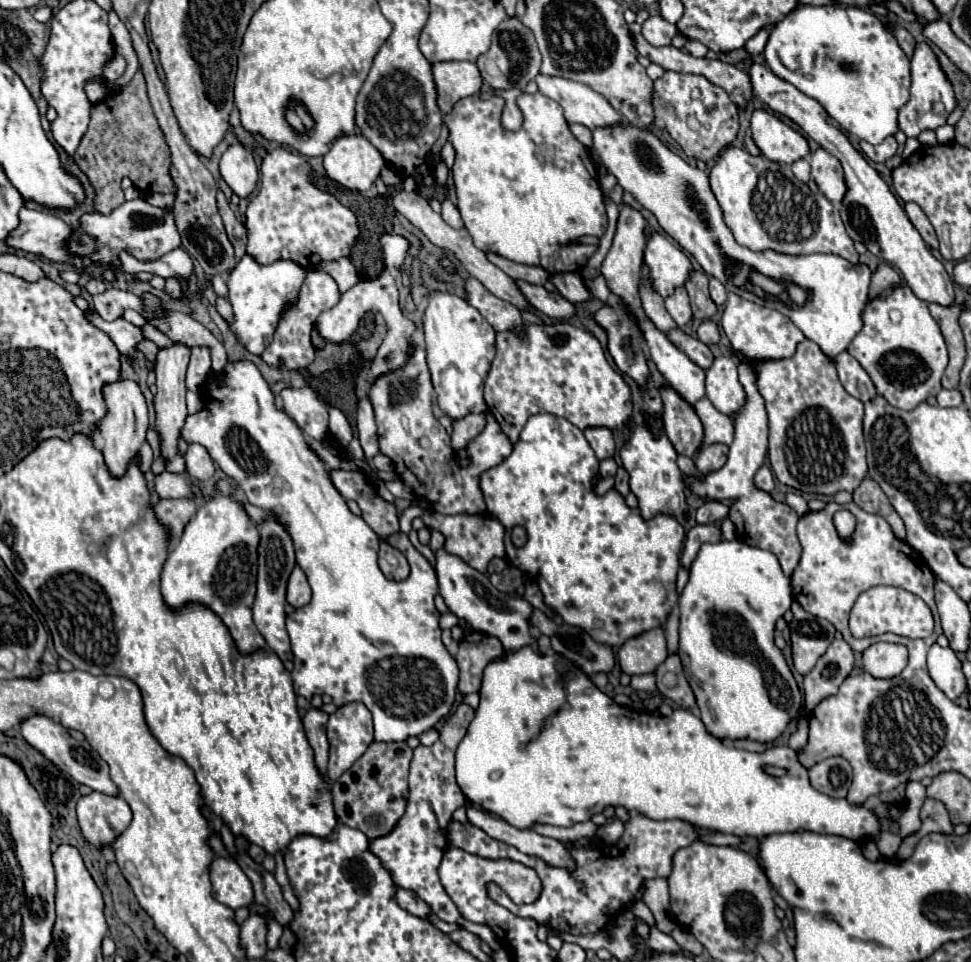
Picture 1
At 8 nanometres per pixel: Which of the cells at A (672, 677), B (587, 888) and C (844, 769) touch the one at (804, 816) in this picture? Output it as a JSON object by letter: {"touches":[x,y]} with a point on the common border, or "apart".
{"A":{"touches":[683,708]},"B":{"touches":[664,819]},"C":{"touches":[819,790]}}

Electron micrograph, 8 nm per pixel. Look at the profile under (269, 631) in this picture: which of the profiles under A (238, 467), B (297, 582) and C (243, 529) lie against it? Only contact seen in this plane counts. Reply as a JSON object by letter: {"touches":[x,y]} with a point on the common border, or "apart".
{"A":{"touches":[287,534]},"B":{"touches":[287,583]},"C":{"touches":[256,591]}}

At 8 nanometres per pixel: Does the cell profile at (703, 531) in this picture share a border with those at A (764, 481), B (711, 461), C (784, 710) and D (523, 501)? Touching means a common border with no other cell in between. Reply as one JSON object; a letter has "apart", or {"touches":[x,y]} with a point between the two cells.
{"A":"apart","B":"apart","C":{"touches":[699,549]},"D":{"touches":[682,549]}}

